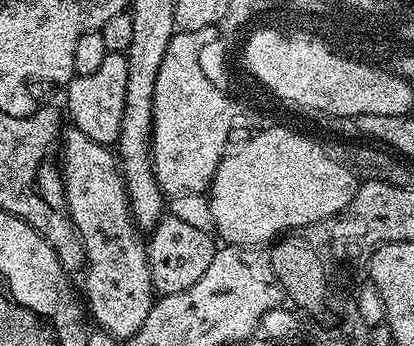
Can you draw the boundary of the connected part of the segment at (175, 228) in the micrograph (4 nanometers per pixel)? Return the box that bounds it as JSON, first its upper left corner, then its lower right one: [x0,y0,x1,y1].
[146,213,218,296]

